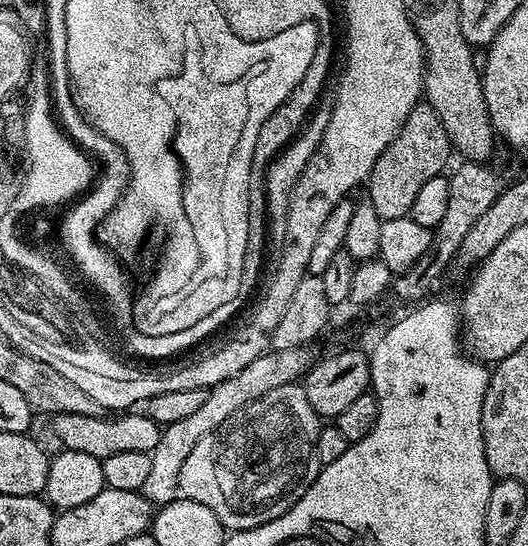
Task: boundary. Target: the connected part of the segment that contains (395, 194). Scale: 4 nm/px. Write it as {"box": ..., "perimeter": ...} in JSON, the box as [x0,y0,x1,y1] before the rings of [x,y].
{"box":[366,102,453,221],"perimeter":[[[426,102],[416,104],[398,130],[394,142],[390,142],[386,150],[382,150],[378,162],[374,162],[366,181],[366,198],[374,206],[374,210],[378,210],[381,221],[407,216],[422,185],[445,171],[448,155],[453,155],[453,152],[452,143],[448,141],[438,114],[434,114],[434,110]]]}

